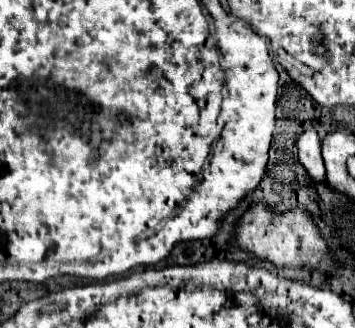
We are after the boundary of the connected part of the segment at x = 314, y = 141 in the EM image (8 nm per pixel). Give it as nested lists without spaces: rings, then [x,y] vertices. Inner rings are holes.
[[[307,128],[299,142],[299,162],[305,166],[307,174],[315,180],[315,182],[325,182],[325,166],[323,166],[323,158],[321,158],[321,142],[319,136],[315,132],[315,128]]]

